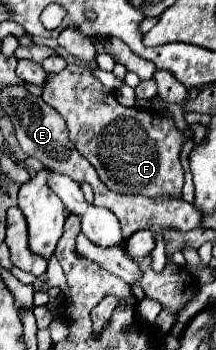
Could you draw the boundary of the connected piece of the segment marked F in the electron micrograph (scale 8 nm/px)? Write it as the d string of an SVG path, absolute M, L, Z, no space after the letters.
M73 63L59 73L47 75L43 101L65 119L69 139L95 167L109 191L145 195L149 199L181 199L183 167L179 157L183 143L193 135L179 131L171 117L161 117L157 111L149 109L123 107L117 103L113 91L93 77L89 67Z

